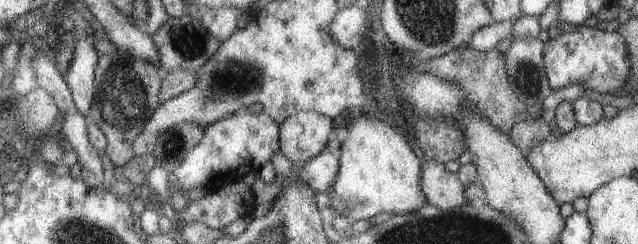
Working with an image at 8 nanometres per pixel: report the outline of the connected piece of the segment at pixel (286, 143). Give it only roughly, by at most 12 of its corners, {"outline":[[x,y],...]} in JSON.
{"outline":[[299,111],[280,124],[280,150],[306,163],[327,149],[336,121]]}

